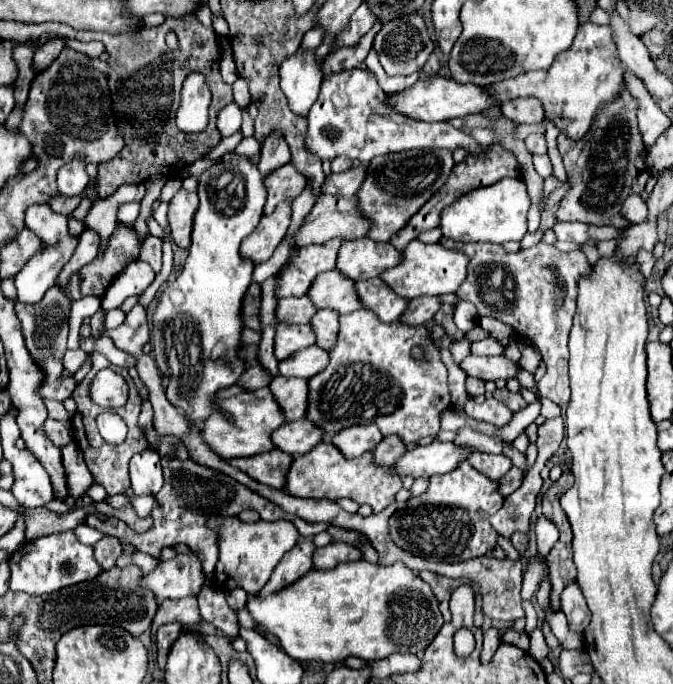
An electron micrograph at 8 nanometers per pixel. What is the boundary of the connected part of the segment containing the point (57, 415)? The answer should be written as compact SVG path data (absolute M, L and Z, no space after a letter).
M44 400L46 402L46 408L48 408L48 416L54 418L54 420L60 420L60 422L68 422L71 419L71 415L68 414L66 408L62 406L62 402L54 402L54 400Z

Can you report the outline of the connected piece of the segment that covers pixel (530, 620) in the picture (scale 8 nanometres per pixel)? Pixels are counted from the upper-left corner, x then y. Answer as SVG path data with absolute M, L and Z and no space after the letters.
M523 600L522 606L526 612L525 632L528 634L537 627L537 614L531 601Z

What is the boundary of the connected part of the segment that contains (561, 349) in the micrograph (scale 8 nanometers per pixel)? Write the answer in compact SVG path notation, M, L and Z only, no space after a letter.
M442 238L440 244L470 258L468 276L456 296L472 302L478 308L478 316L492 316L508 324L518 336L530 338L548 366L540 380L540 396L550 398L558 406L568 404L568 334L576 312L578 278L590 272L586 256L580 250L560 252L544 242L518 252L506 252L498 244L462 244L450 238Z

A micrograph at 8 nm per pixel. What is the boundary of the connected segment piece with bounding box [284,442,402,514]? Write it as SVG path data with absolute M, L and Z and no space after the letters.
M320 442L318 448L312 448L310 452L298 456L292 462L294 464L290 464L290 470L286 474L284 490L296 498L326 498L326 500L350 498L358 504L370 504L372 512L378 514L394 500L396 492L402 488L402 480L390 476L388 466L382 468L372 462L372 452L362 454L360 458L354 460L346 460L334 448L334 444Z

